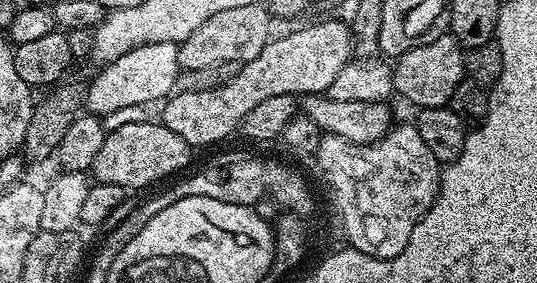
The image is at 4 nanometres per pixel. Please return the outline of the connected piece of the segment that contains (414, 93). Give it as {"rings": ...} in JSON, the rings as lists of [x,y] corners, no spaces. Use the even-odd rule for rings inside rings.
{"rings":[[[442,32],[397,57],[393,67],[393,89],[419,109],[446,106],[451,103],[455,88],[465,76],[466,54],[463,47],[451,33]]]}

